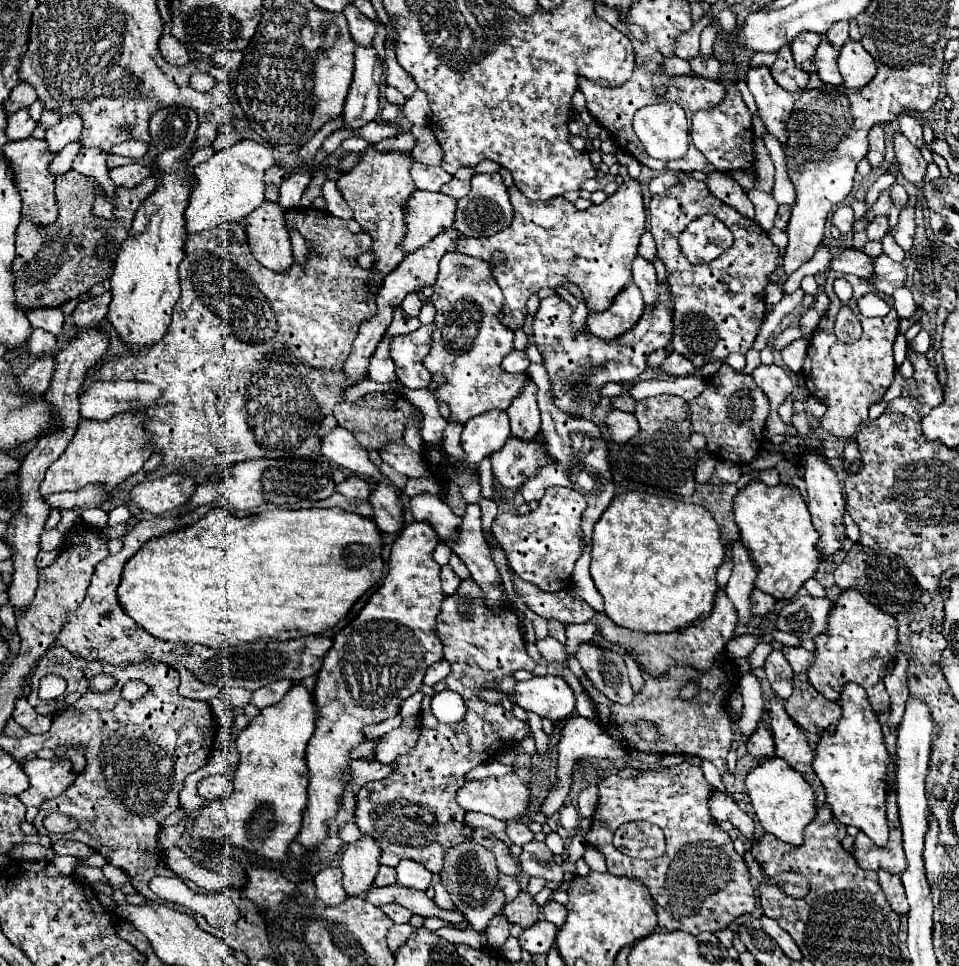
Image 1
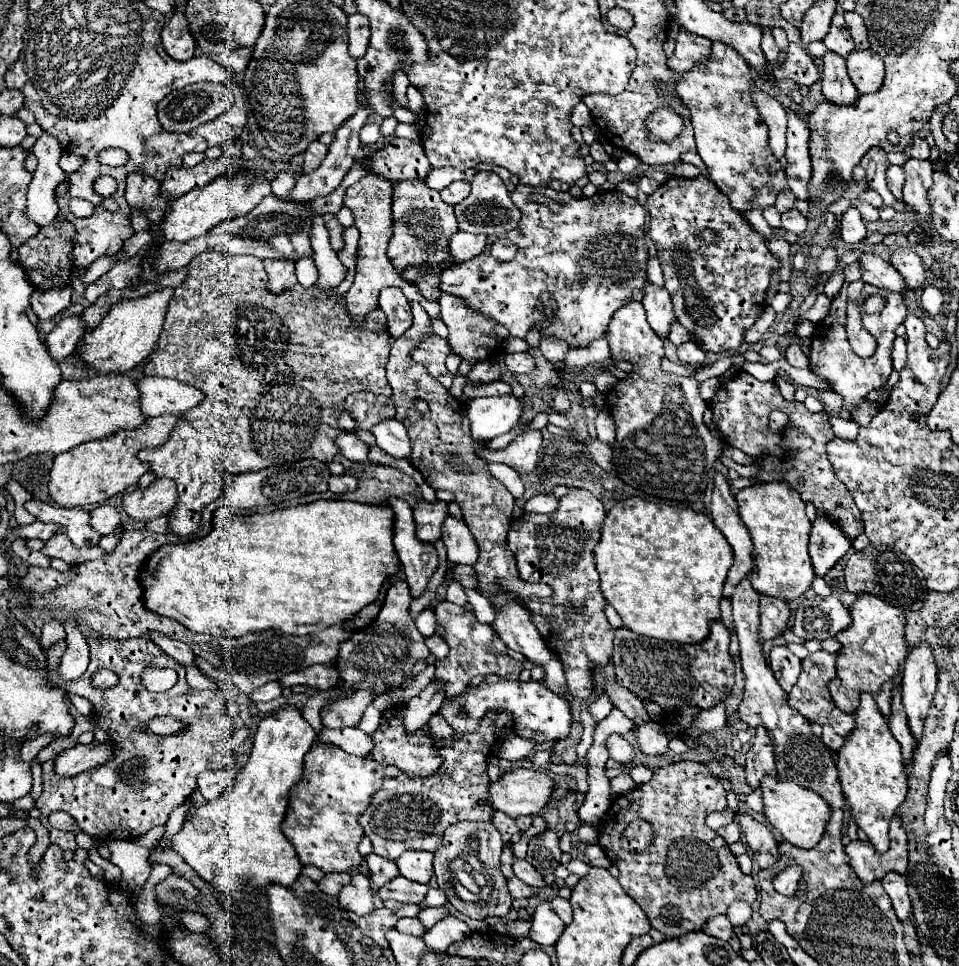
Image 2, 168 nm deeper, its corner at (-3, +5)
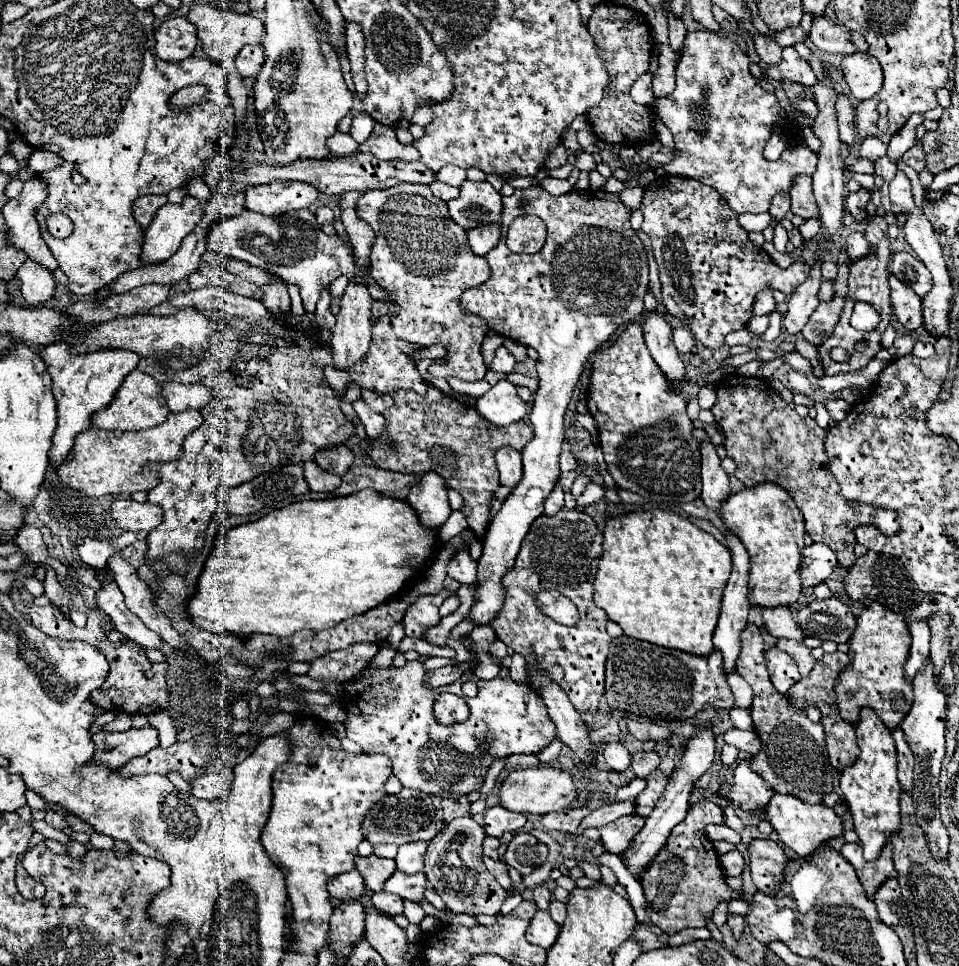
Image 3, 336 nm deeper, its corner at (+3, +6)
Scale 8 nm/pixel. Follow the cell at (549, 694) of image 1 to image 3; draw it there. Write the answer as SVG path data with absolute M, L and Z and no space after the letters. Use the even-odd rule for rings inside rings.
M420 660L406 662L402 668L390 666L388 670L370 672L364 668L354 680L348 680L344 684L344 706L348 710L348 718L344 724L348 724L348 738L362 746L364 752L380 752L386 754L392 760L394 776L402 782L406 788L422 790L426 794L436 796L458 796L462 792L472 792L480 788L490 764L494 758L510 756L510 754L538 754L542 748L546 748L556 738L556 724L546 712L546 704L538 696L530 684L516 684L512 678L494 678L494 680L478 680L472 672L466 672L460 680L454 684L448 684L444 688L424 688L424 666ZM466 680L474 680L478 684L478 696L468 698L462 694L460 686ZM442 692L452 692L470 708L470 718L462 724L454 726L442 726L436 722L432 706L434 700Z

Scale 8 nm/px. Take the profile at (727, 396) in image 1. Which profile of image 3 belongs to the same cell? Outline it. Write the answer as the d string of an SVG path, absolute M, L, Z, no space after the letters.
M728 376L716 386L716 396L718 400L712 406L712 414L724 434L724 448L738 466L734 476L744 482L746 488L762 482L774 482L788 490L806 520L806 532L812 536L814 542L830 546L844 568L848 568L856 560L856 526L874 522L886 534L898 532L896 512L850 502L840 494L838 482L830 476L826 468L826 430L820 428L810 416L800 418L794 408L790 408L774 392L774 388L758 378Z

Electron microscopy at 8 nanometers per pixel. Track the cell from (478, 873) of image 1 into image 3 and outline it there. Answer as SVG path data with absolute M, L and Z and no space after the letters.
M454 818L444 830L440 830L428 844L424 874L440 898L446 902L448 910L464 912L468 916L480 914L498 914L504 900L506 890L494 880L494 876L486 870L482 862L482 842L486 838L486 830L472 818Z

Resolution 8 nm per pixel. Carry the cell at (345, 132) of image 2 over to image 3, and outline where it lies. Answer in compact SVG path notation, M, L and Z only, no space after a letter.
M274 182L246 190L246 208L260 214L284 214L310 208L320 196L308 182Z

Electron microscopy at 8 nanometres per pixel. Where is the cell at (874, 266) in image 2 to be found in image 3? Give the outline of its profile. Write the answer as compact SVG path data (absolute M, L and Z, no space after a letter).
M888 276L890 282L890 298L892 298L892 308L898 320L908 328L916 330L922 326L922 300L912 292L910 286L902 284L896 276Z

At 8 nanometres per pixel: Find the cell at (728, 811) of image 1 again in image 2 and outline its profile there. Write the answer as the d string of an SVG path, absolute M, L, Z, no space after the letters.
M738 815L738 823L744 833L746 845L752 849L754 859L760 869L768 869L778 859L778 843L766 825L752 819L750 815Z

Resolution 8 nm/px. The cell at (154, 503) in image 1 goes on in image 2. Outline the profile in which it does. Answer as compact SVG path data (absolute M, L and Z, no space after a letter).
M156 479L148 489L134 489L124 493L122 507L134 521L150 521L168 515L176 505L176 483L170 479Z

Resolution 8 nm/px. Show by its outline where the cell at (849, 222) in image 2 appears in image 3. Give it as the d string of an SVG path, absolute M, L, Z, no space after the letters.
M852 232L846 236L846 252L852 260L858 260L862 258L866 252L870 252L870 244L866 244L866 238L864 234L860 232Z

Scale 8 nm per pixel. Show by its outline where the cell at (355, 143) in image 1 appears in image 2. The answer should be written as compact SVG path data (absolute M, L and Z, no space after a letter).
M366 123L364 129L360 131L360 141L364 145L374 145L380 139L380 127L376 123Z

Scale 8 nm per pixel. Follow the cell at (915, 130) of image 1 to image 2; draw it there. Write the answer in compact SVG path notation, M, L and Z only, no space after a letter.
M914 139L912 141L912 149L910 149L910 157L914 159L930 159L930 145L924 139Z

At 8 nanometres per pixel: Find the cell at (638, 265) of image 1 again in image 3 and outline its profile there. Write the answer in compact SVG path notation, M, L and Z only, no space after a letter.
M644 310L642 328L644 328L646 346L648 346L654 362L658 362L662 372L668 376L668 380L672 382L672 388L678 390L680 382L684 380L686 368L672 342L674 326L672 326L670 318L658 310Z

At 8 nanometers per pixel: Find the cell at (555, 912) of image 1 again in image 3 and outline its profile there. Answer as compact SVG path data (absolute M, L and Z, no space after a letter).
M552 900L550 906L548 906L548 912L550 912L550 916L554 918L556 924L562 924L564 918L566 918L566 904L558 902L558 900Z

